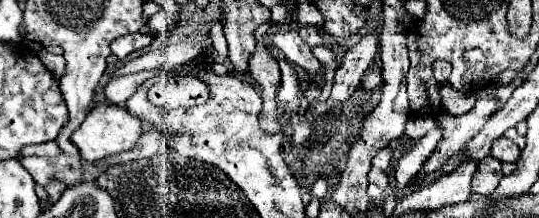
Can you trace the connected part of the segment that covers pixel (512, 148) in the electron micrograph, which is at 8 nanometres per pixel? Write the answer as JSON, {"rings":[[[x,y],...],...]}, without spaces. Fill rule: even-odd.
{"rings":[[[501,136],[493,142],[491,156],[501,162],[515,162],[515,160],[519,160],[519,148],[517,148],[517,144],[513,144],[505,136]]]}

